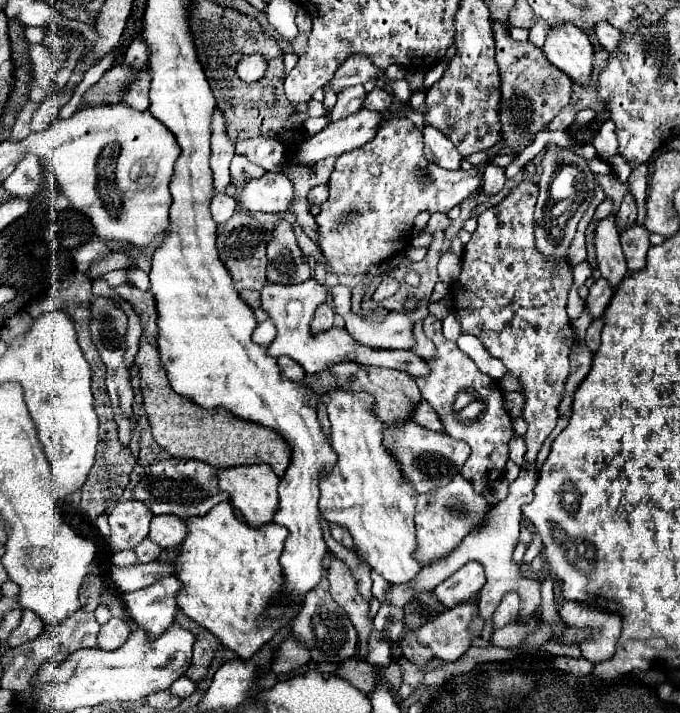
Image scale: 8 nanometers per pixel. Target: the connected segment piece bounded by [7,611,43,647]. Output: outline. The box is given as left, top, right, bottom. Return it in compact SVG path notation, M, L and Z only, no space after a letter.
M23 611L23 617L21 617L19 627L7 639L7 647L23 645L23 643L35 639L41 631L43 631L41 619L37 619L37 615L33 615L33 611Z

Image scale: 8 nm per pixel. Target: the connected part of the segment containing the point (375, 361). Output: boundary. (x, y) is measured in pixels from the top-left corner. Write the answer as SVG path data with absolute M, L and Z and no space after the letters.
M309 279L299 285L279 285L279 283L269 283L269 281L265 283L265 287L261 289L261 309L269 315L269 319L277 327L277 337L267 347L271 357L287 355L287 357L295 359L307 373L325 371L329 365L339 363L339 361L357 361L363 365L399 369L413 377L429 375L429 367L415 353L403 351L403 349L365 347L363 343L357 343L349 335L349 331L345 331L345 327L333 327L323 333L313 333L309 323L313 321L313 313L315 313L317 305L321 305L323 301L327 301L327 289L323 285L319 285L315 279Z

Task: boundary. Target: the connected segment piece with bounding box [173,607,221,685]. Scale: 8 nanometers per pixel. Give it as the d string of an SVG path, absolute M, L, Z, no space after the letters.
M177 607L177 613L175 613L175 619L173 619L173 625L177 627L185 627L189 629L193 635L195 635L195 645L193 645L193 657L191 657L191 667L187 669L187 677L199 685L207 673L209 673L209 665L211 665L211 659L215 655L215 651L221 647L221 641L217 641L213 637L211 631L205 631L203 627L197 627L197 623L193 623L179 607Z

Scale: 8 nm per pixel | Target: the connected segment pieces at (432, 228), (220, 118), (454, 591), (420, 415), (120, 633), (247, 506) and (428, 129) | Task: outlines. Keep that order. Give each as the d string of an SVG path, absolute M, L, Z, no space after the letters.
M433 213L427 227L425 227L425 233L435 233L435 231L445 231L449 227L449 217L445 213Z
M215 107L211 119L211 171L219 193L223 193L229 185L229 161L233 155L235 147L225 133L225 115L219 107Z
M469 561L459 571L455 571L449 579L439 583L433 593L445 607L455 607L471 599L475 593L479 593L483 585L485 585L485 573L481 563Z
M421 401L421 403L413 409L411 421L415 421L417 425L421 425L421 427L425 427L425 429L431 429L431 431L443 431L437 413L431 409L431 405L429 405L427 401Z
M109 619L107 621L107 627L101 625L101 631L97 635L97 645L99 649L107 649L107 651L113 651L117 647L121 647L125 643L125 639L129 637L129 627L123 627L121 621L117 619Z
M241 465L241 467L227 467L219 469L219 487L221 493L227 493L231 505L241 511L245 521L253 527L265 525L273 519L277 511L277 487L279 479L269 465Z
M425 125L423 129L423 143L425 143L425 157L443 169L459 169L461 167L461 153L453 147L453 143L435 127Z

